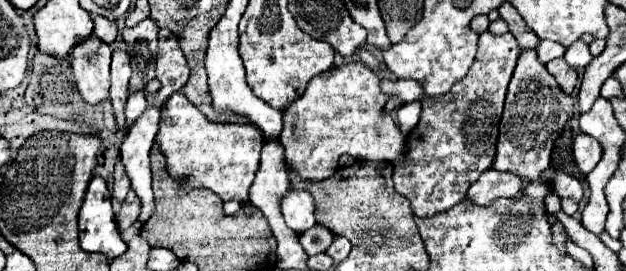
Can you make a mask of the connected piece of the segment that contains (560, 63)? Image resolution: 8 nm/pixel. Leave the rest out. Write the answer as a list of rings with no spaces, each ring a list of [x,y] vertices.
[[[554,59],[550,63],[546,63],[546,69],[550,75],[554,75],[554,79],[558,81],[560,89],[570,95],[576,87],[576,79],[578,79],[578,73],[564,61],[564,59]]]

